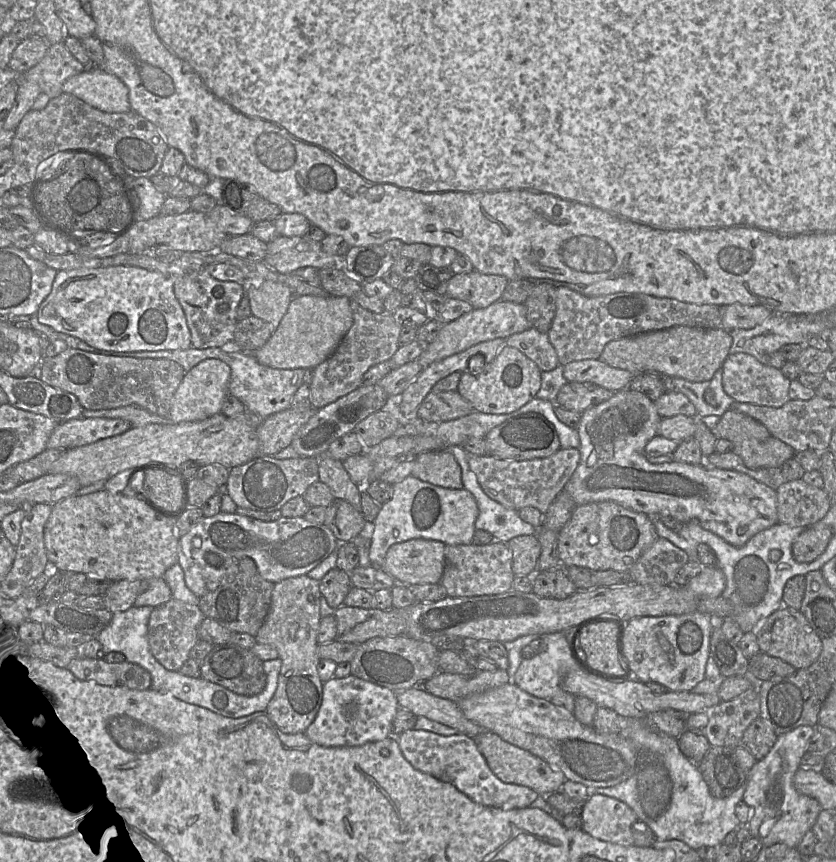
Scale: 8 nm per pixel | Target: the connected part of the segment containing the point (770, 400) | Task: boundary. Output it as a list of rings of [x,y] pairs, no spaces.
[[[747,353],[729,354],[722,365],[722,384],[725,393],[737,403],[779,408],[789,401],[790,380],[780,369],[763,364]]]

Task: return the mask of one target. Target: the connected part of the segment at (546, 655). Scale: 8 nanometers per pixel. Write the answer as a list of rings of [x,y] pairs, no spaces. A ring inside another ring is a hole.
[[[555,632],[542,636],[521,636],[513,641],[503,643],[503,645],[509,659],[509,667],[507,669],[509,682],[515,683],[520,689],[537,698],[550,701],[562,689],[562,681],[566,674],[579,668],[572,658],[569,643],[563,632]],[[536,639],[544,641],[545,649],[532,658],[523,659],[523,648]]]

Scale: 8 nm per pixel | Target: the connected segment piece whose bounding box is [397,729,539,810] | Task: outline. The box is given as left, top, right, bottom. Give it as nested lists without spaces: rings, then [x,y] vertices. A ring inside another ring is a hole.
[[[408,730],[397,737],[403,756],[411,765],[435,778],[453,784],[483,806],[511,810],[529,807],[539,796],[535,790],[501,781],[490,769],[473,738],[458,734],[442,736],[424,730]]]

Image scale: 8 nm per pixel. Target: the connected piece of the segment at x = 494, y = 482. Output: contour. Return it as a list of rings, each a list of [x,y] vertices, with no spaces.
[[[560,448],[554,454],[545,458],[533,460],[504,460],[491,455],[477,456],[469,455],[468,464],[483,491],[493,500],[501,505],[519,511],[524,507],[534,507],[545,514],[555,498],[564,490],[565,485],[573,475],[580,462],[578,448]]]

